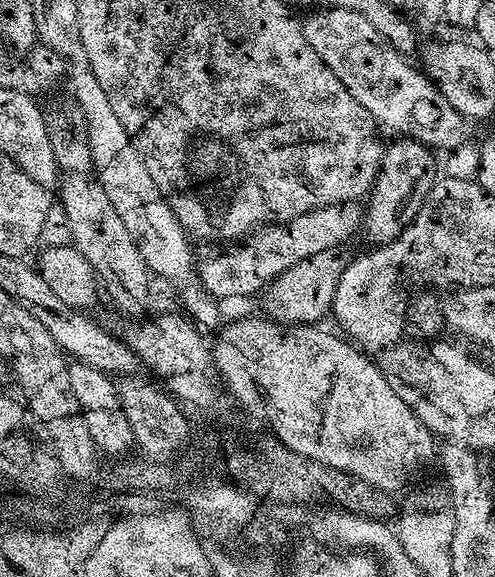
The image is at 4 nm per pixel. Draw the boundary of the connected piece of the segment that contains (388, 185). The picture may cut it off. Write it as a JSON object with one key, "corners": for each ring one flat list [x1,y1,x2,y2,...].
{"corners":[[400,137,395,141,397,142,393,143,392,146,390,143,383,151,383,163,369,195,371,203,368,204,367,210,365,206,365,230,367,226,367,232,373,240,372,243,375,244,393,241,415,219,419,205,427,199,427,193,431,191,431,187,437,181,434,158,436,155,430,147,416,142,411,137]]}

